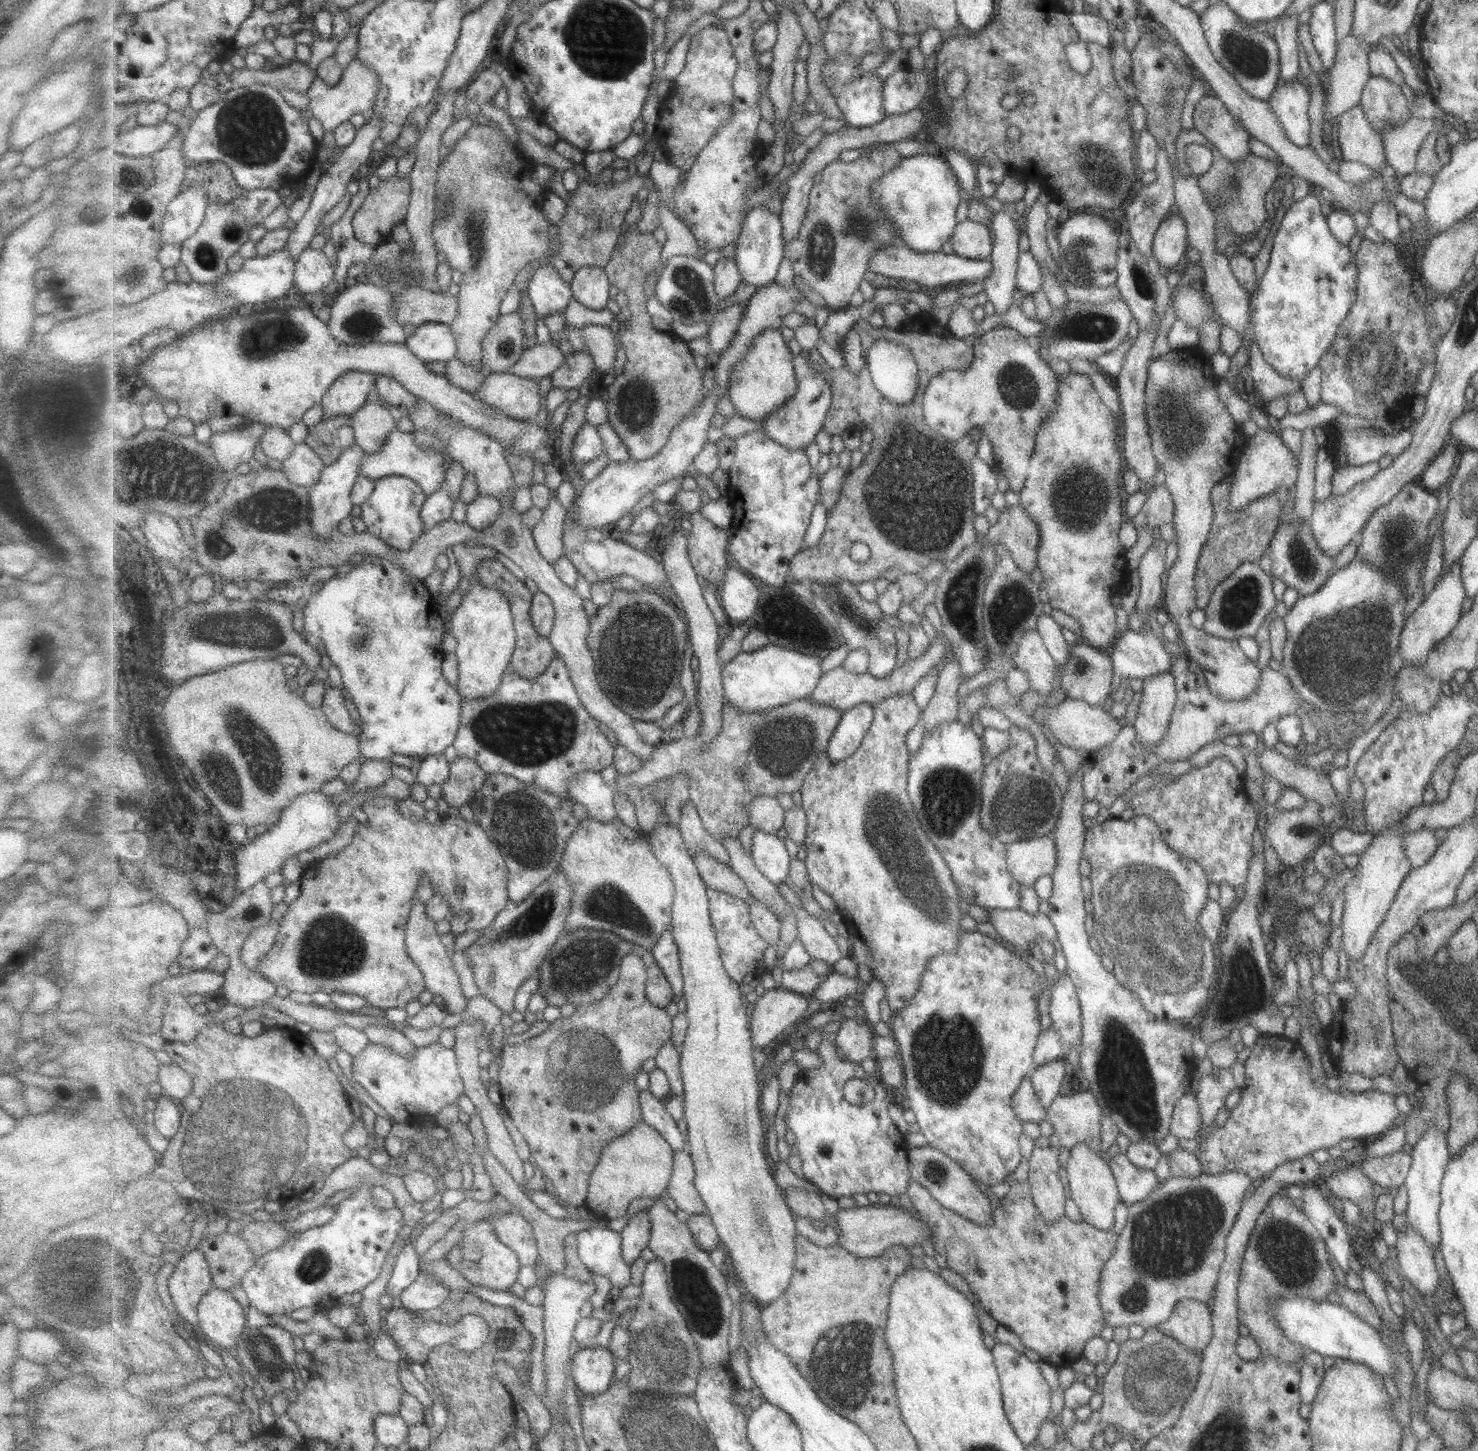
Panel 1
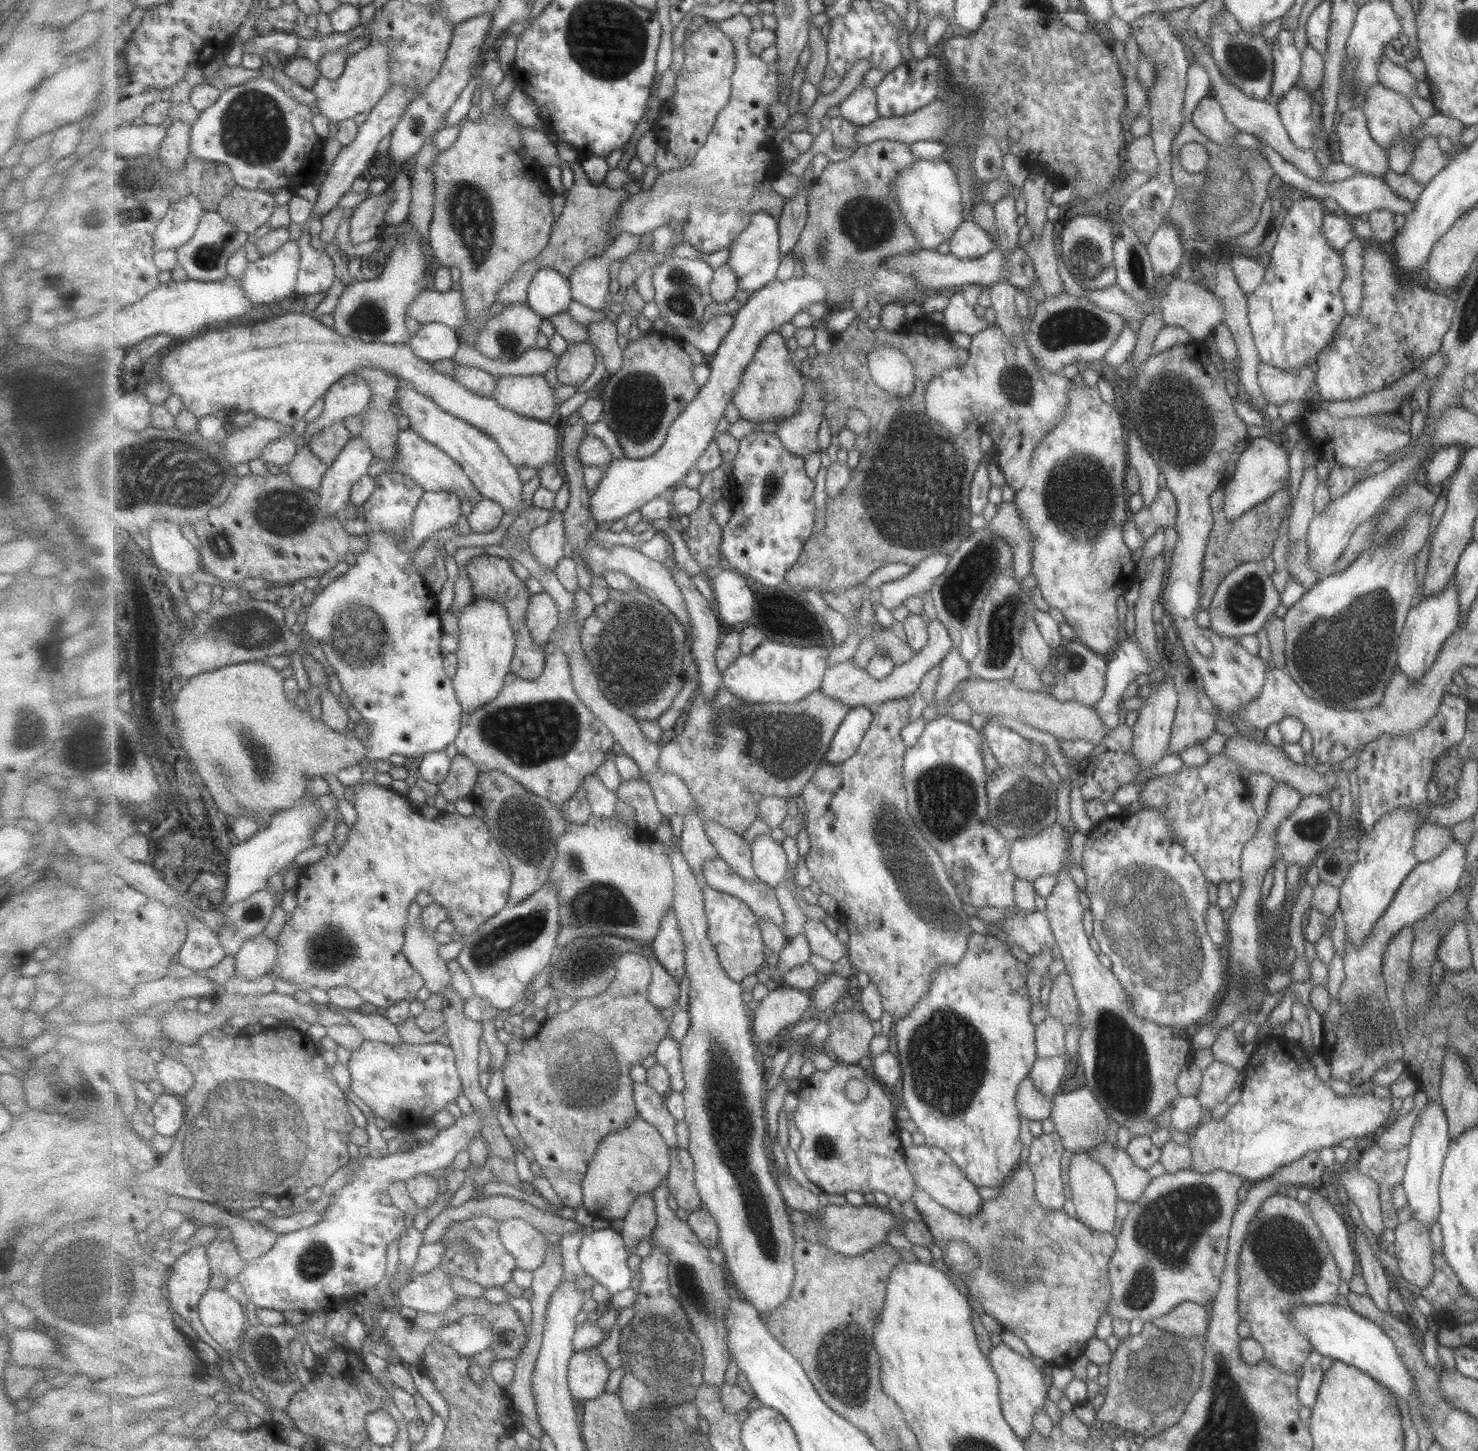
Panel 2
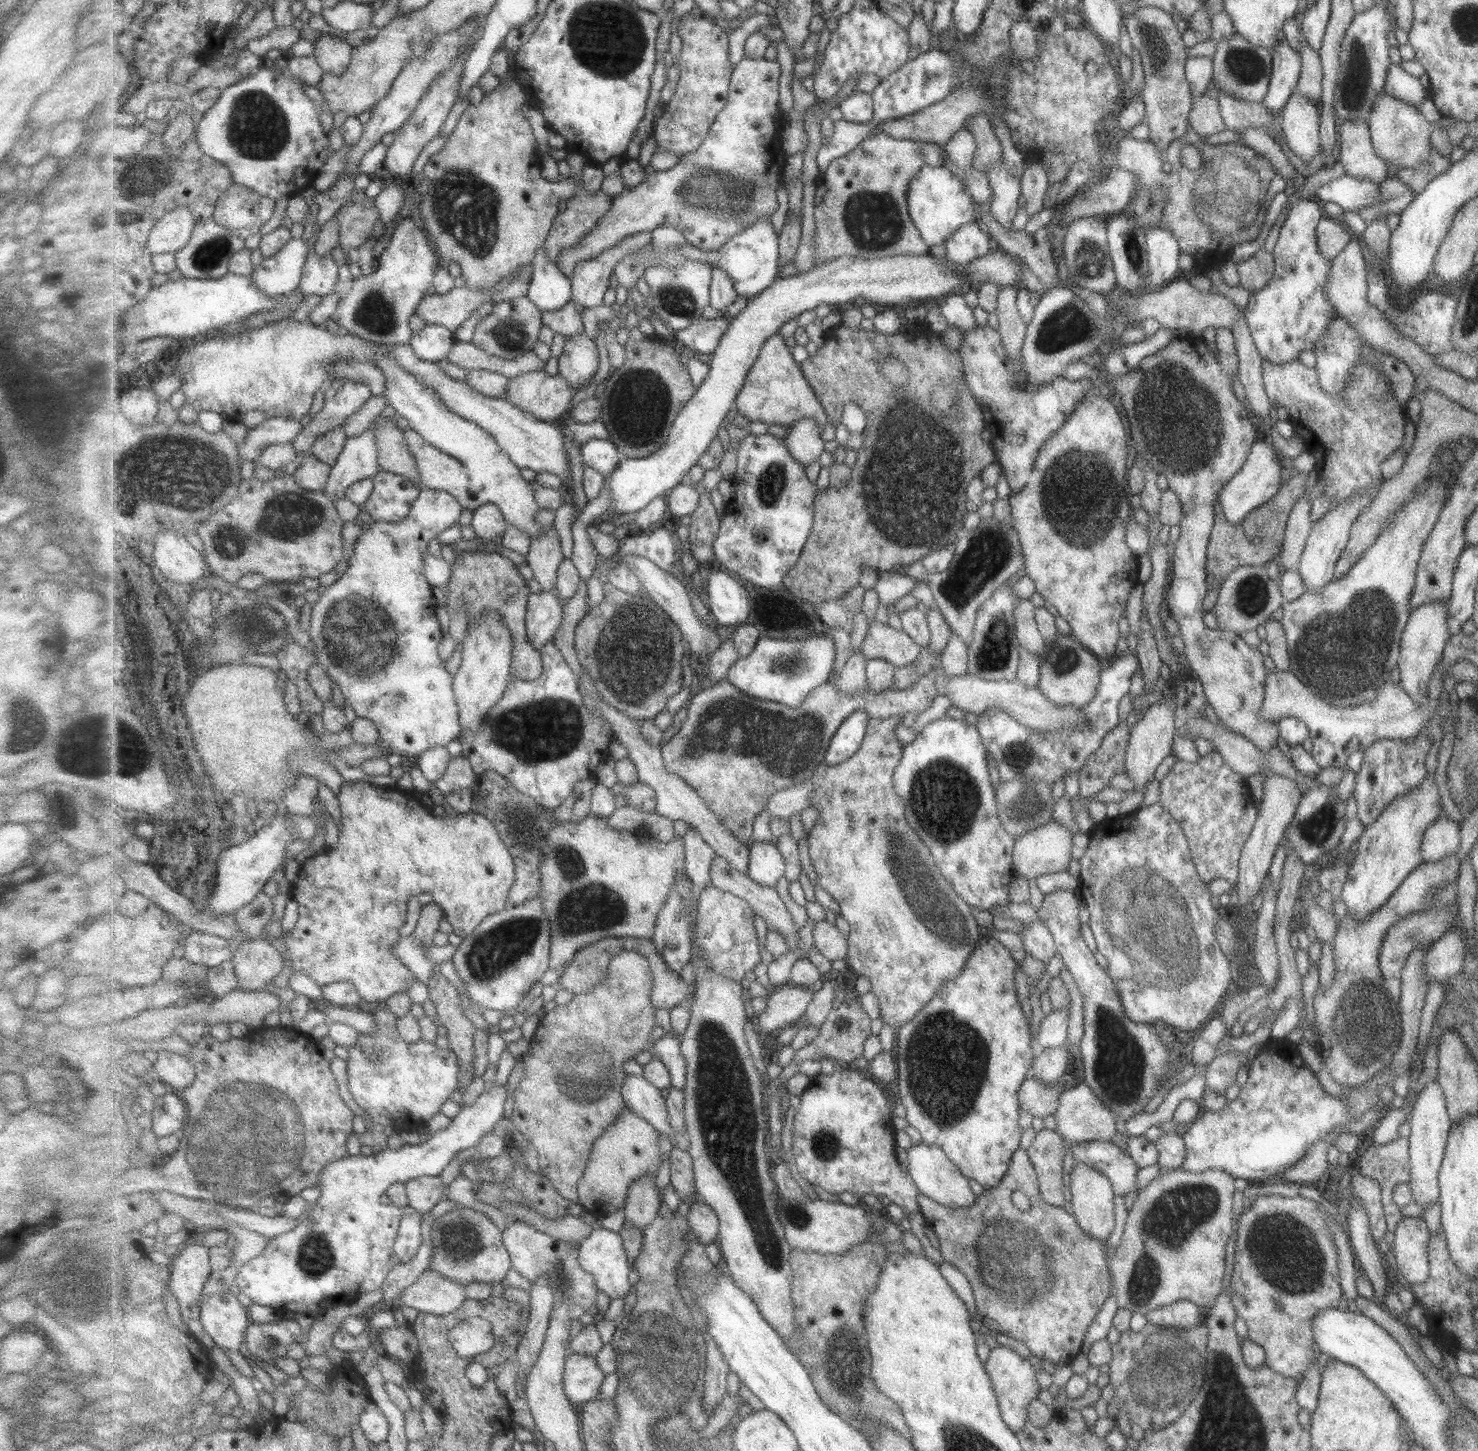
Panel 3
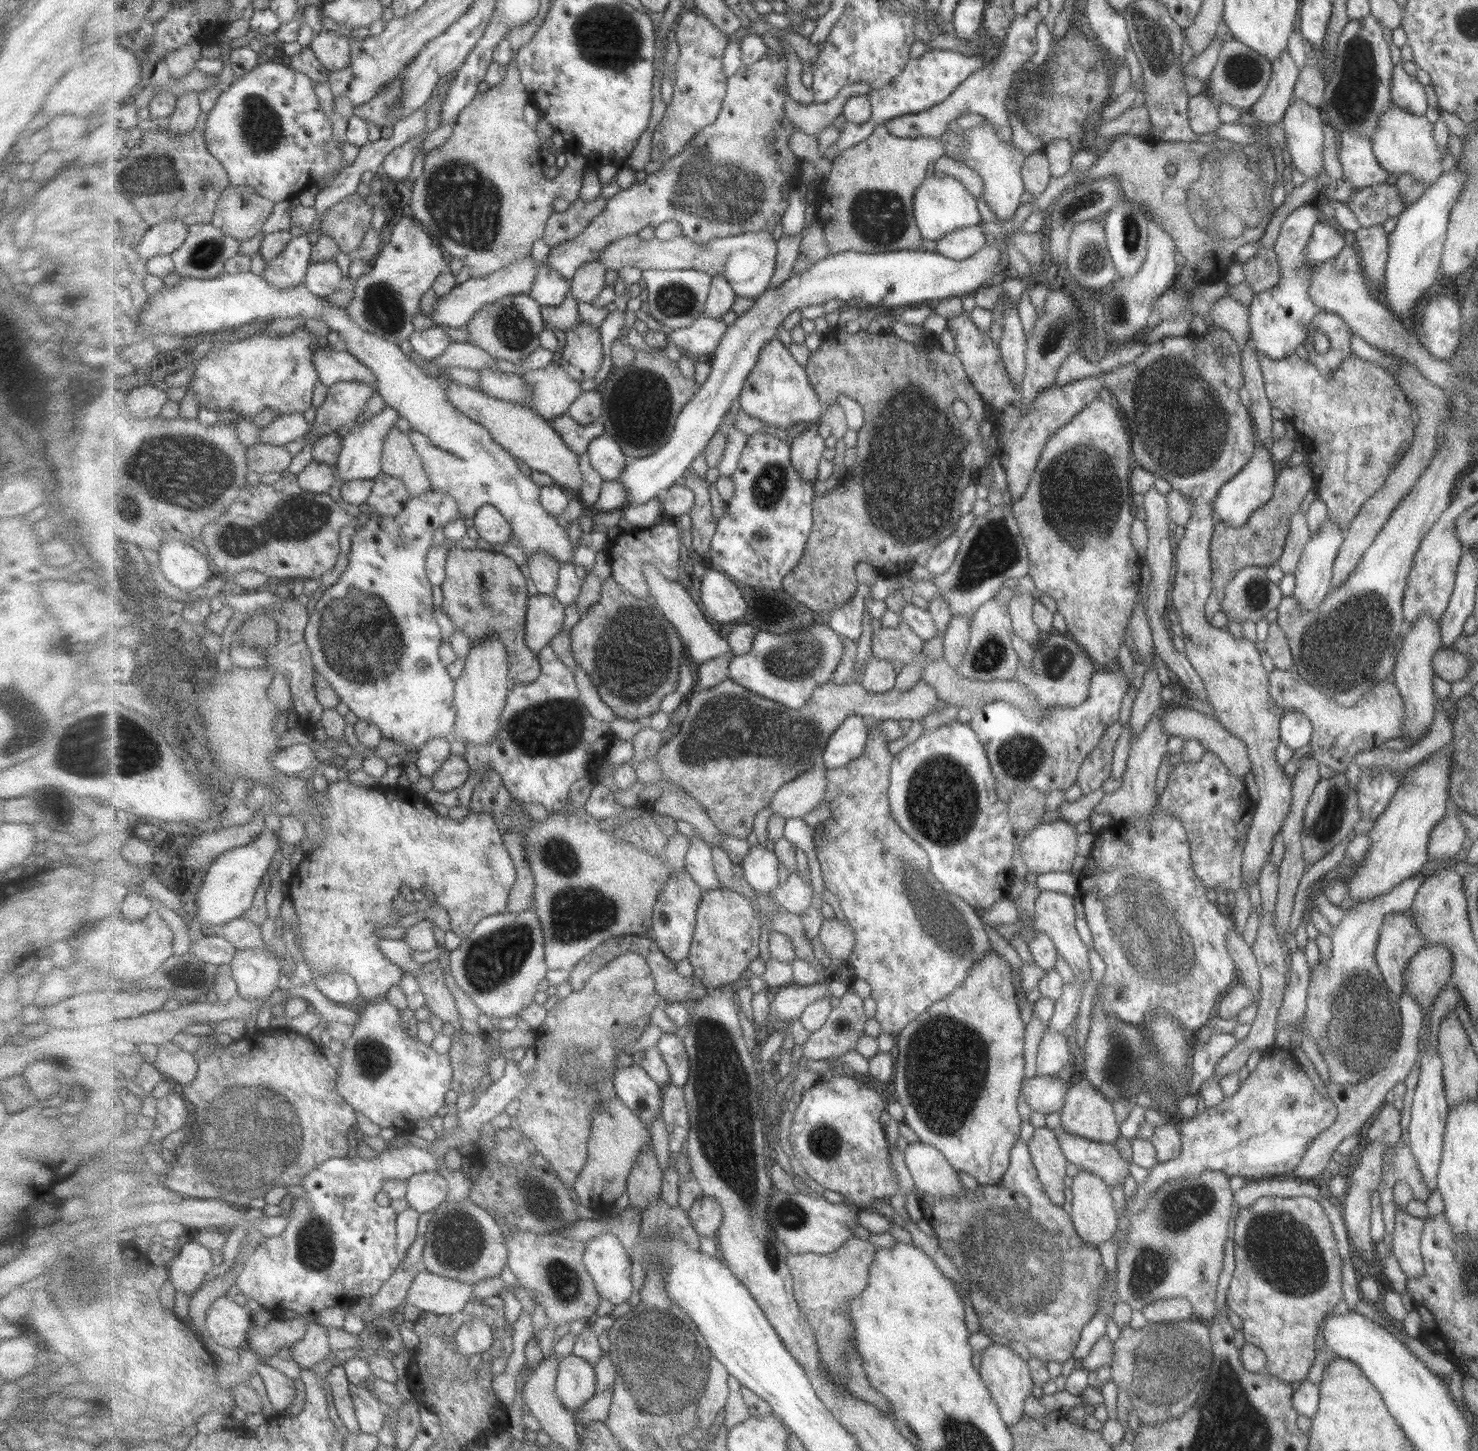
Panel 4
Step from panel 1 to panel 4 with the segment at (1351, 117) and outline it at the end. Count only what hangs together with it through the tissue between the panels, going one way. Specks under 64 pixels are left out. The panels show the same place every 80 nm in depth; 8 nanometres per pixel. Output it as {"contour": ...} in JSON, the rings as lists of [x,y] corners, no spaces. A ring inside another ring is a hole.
{"contour":[[[1345,129],[1340,132],[1338,145],[1342,178],[1356,190],[1386,182],[1389,174],[1375,160],[1369,137]]]}

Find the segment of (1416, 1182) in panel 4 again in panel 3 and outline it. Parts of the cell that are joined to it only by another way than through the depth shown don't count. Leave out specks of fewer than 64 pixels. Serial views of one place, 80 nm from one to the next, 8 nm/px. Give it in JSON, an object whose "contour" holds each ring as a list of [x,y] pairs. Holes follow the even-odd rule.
{"contour":[[[1395,1138],[1385,1144],[1368,1146],[1353,1158],[1352,1168],[1378,1182],[1386,1230],[1393,1233],[1402,1217],[1400,1208],[1392,1201],[1391,1191],[1395,1184],[1408,1181],[1408,1139]]]}

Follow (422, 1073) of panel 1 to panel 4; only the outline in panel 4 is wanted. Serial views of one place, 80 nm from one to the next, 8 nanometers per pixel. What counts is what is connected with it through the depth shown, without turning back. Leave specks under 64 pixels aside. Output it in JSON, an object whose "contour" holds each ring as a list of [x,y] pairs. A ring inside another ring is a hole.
{"contour":[[[385,998],[375,1003],[367,1002],[359,1016],[358,1022],[353,1025],[354,1033],[337,1055],[341,1064],[337,1068],[341,1076],[341,1080],[338,1078],[337,1090],[356,1111],[380,1128],[387,1128],[387,1120],[393,1124],[399,1114],[407,1120],[429,1121],[443,1108],[447,1092],[452,1090],[452,1056],[448,1052],[436,1052],[431,1045],[409,1036],[403,1028],[403,1012]]]}

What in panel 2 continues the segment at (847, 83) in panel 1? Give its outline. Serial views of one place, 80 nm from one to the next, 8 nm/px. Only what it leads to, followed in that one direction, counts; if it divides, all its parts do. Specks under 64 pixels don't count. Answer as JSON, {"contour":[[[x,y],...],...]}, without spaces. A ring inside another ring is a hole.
{"contour":[[[864,82],[858,84],[838,107],[843,121],[859,127],[873,124],[881,117],[877,89]]]}

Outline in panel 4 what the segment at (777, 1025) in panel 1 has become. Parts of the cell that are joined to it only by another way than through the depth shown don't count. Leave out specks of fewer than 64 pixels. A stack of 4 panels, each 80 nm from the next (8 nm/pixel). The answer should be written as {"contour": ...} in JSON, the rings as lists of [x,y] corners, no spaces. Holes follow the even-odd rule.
{"contour":[[[829,979],[820,980],[811,986],[788,984],[786,987],[780,987],[771,1004],[771,1014],[766,1027],[769,1022],[782,1020],[788,1023],[799,1019],[807,1007],[829,995],[828,992]]]}

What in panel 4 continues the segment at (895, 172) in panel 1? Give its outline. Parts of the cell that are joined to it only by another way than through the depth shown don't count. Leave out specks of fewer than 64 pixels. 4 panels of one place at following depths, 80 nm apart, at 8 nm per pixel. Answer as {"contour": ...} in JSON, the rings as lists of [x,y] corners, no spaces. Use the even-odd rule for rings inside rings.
{"contour":[[[934,173],[926,175],[926,179],[916,192],[914,215],[922,237],[936,242],[941,241],[950,232],[975,226],[981,222],[977,197],[972,196],[959,180],[948,175],[936,176]]]}

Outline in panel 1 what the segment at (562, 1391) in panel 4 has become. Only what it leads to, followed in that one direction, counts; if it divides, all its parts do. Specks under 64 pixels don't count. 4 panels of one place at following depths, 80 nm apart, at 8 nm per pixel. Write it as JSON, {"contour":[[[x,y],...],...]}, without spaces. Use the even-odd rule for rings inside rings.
{"contour":[[[591,1345],[581,1348],[571,1363],[577,1394],[596,1395],[607,1392],[615,1380],[616,1357],[609,1348]]]}

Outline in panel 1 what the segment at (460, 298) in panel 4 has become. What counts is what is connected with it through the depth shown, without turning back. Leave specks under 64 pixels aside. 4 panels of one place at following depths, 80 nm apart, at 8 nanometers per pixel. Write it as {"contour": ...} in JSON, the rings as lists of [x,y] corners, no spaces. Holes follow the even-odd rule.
{"contour":[[[415,286],[413,288],[403,288],[396,298],[395,319],[401,326],[411,324],[419,327],[431,322],[451,326],[459,316],[457,297],[453,297],[453,294],[449,292],[431,292],[431,290],[423,290],[423,288]]]}

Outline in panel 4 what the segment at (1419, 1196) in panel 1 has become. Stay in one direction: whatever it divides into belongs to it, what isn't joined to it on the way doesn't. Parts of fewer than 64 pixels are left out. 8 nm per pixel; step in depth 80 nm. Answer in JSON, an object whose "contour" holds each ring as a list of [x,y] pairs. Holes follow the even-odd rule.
{"contour":[[[1428,1037],[1425,1045],[1426,1049],[1423,1052],[1419,1065],[1419,1075],[1412,1097],[1410,1120],[1406,1132],[1409,1138],[1408,1147],[1413,1162],[1430,1193],[1436,1188],[1436,1174],[1442,1151],[1443,1129],[1445,1128],[1445,1119],[1449,1108],[1445,1100],[1444,1084],[1442,1083],[1440,1073],[1442,1069],[1441,1061],[1439,1060],[1438,1053],[1431,1050],[1429,1042]]]}

